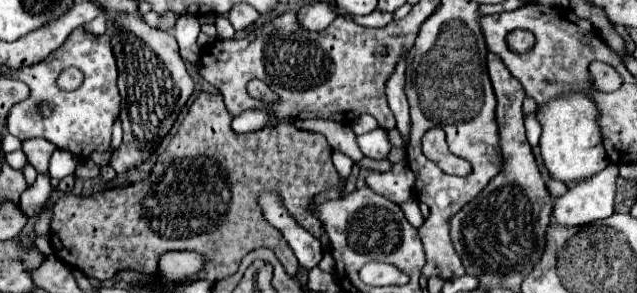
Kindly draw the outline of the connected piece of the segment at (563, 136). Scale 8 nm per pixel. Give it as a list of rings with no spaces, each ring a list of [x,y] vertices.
[[[571,93],[549,101],[543,109],[539,109],[539,121],[543,127],[539,149],[549,179],[575,185],[587,177],[601,173],[609,165],[597,127],[597,109],[585,93]]]

